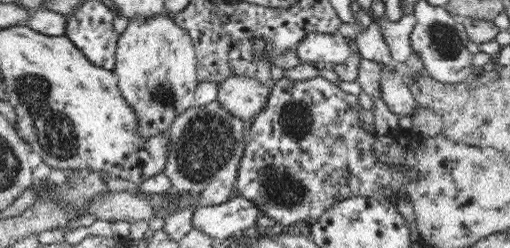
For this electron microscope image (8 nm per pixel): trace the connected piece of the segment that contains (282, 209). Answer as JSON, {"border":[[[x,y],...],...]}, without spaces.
{"border":[[[284,76],[275,81],[270,87],[269,93],[270,97],[268,97],[264,109],[256,114],[252,120],[245,122],[244,151],[241,155],[239,166],[237,167],[237,181],[235,186],[240,196],[252,201],[254,205],[258,206],[258,209],[263,215],[270,217],[272,221],[276,221],[278,230],[300,229],[305,227],[310,221],[319,218],[329,207],[332,207],[335,203],[346,198],[375,196],[380,199],[390,199],[394,191],[398,191],[398,189],[406,183],[406,166],[392,166],[392,164],[386,164],[386,162],[382,162],[382,160],[376,158],[376,154],[374,154],[376,134],[367,131],[362,126],[360,115],[363,108],[360,106],[357,95],[348,94],[340,90],[338,85],[332,84],[332,82],[322,78],[322,76],[303,81],[292,80]]]}

